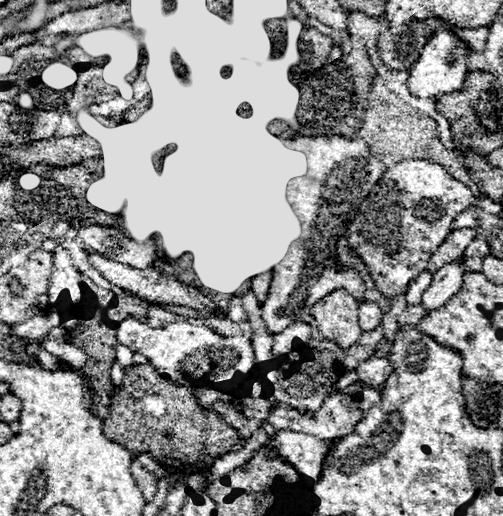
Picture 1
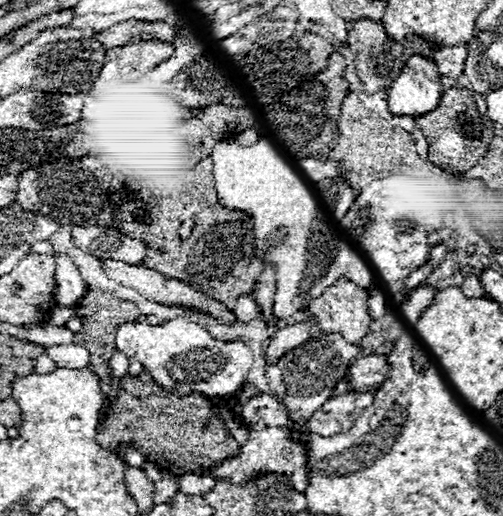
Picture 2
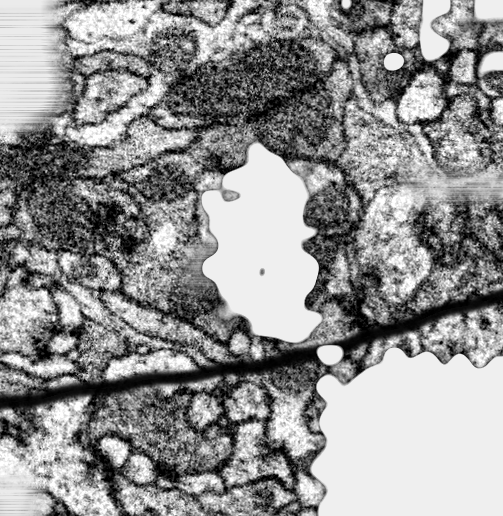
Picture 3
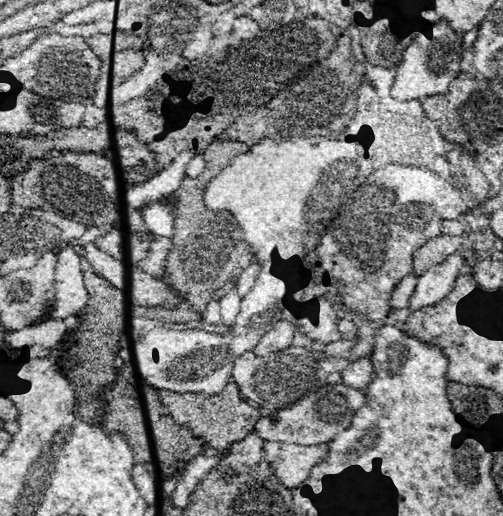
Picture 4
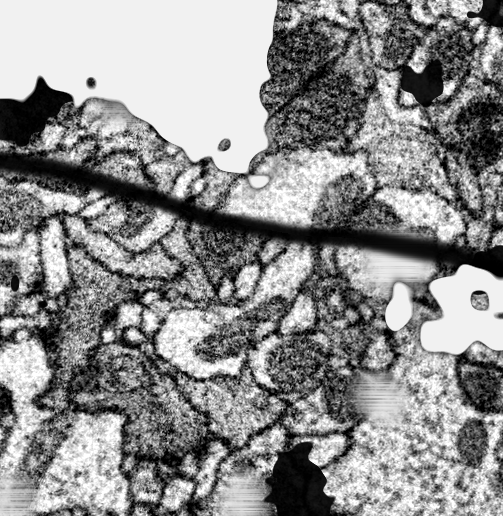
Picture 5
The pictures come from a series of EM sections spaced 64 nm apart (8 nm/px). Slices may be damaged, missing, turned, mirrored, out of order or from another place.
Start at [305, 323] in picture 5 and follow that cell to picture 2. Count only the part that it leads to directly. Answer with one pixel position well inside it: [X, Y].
[290, 337]

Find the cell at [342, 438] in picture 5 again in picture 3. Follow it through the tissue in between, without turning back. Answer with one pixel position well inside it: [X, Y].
[251, 460]

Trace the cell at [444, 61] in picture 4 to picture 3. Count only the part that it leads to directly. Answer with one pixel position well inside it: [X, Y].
[425, 100]

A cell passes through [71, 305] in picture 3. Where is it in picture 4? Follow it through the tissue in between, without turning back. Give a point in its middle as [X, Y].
[71, 296]

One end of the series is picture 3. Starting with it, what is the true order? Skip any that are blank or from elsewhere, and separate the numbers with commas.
3, 2, 1, 4, 5

